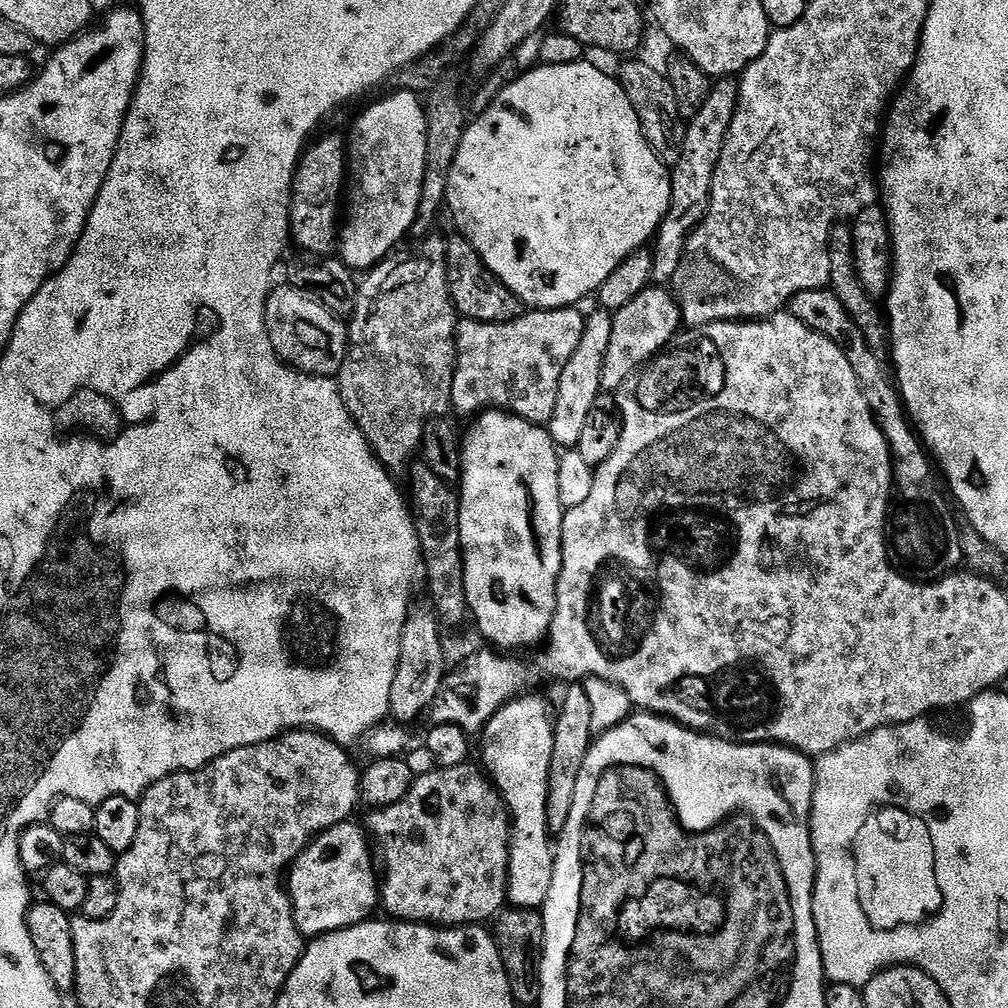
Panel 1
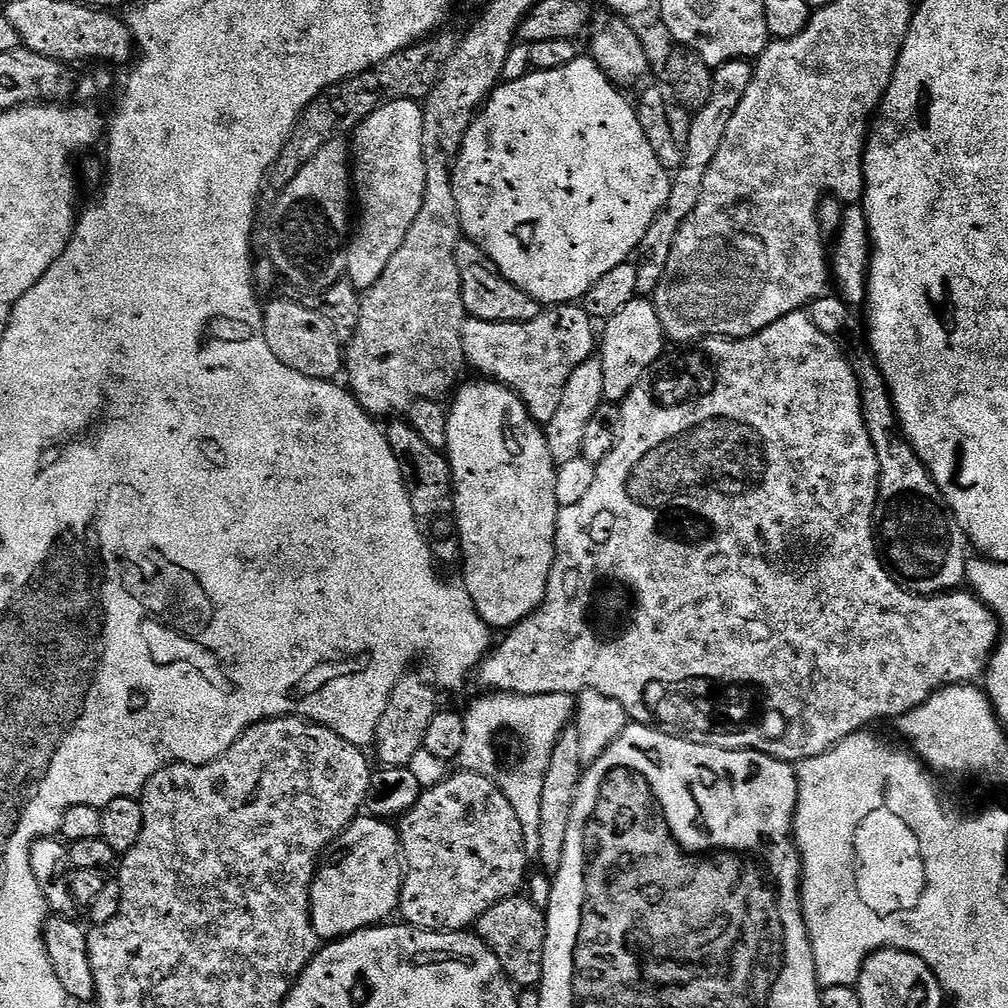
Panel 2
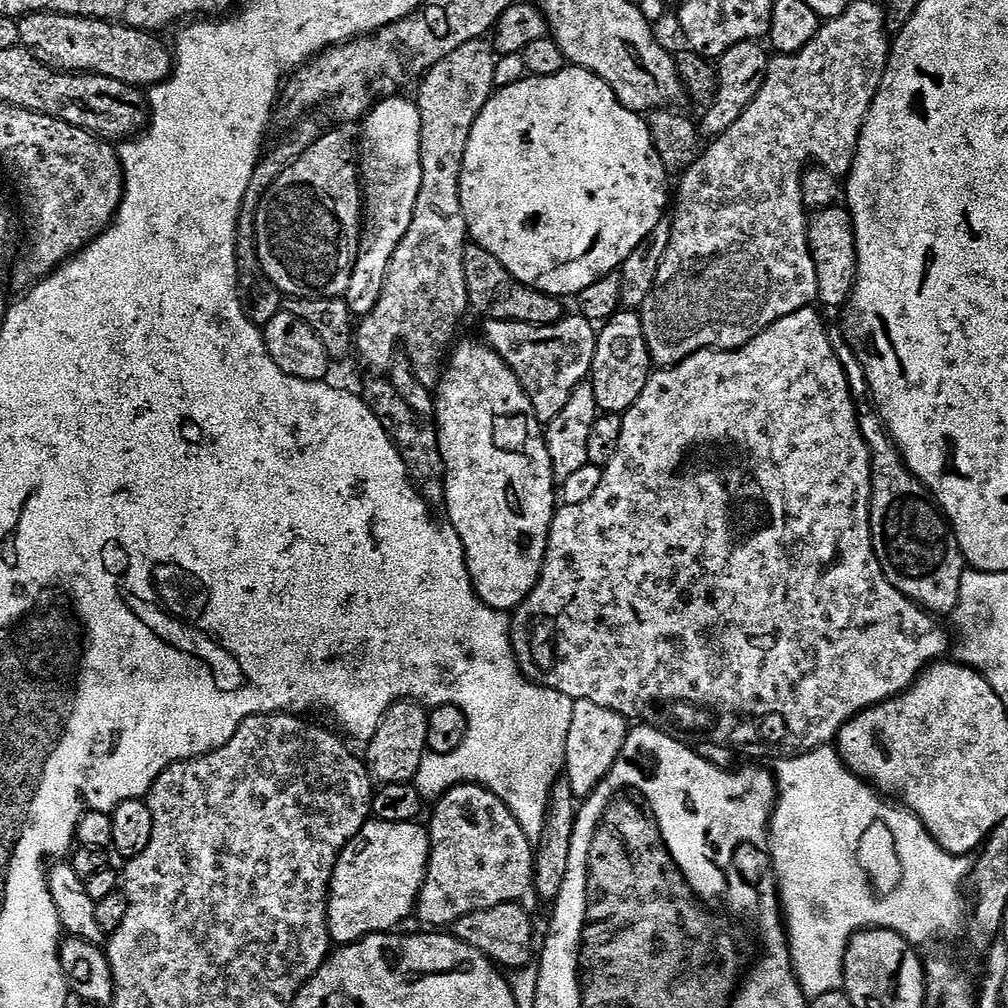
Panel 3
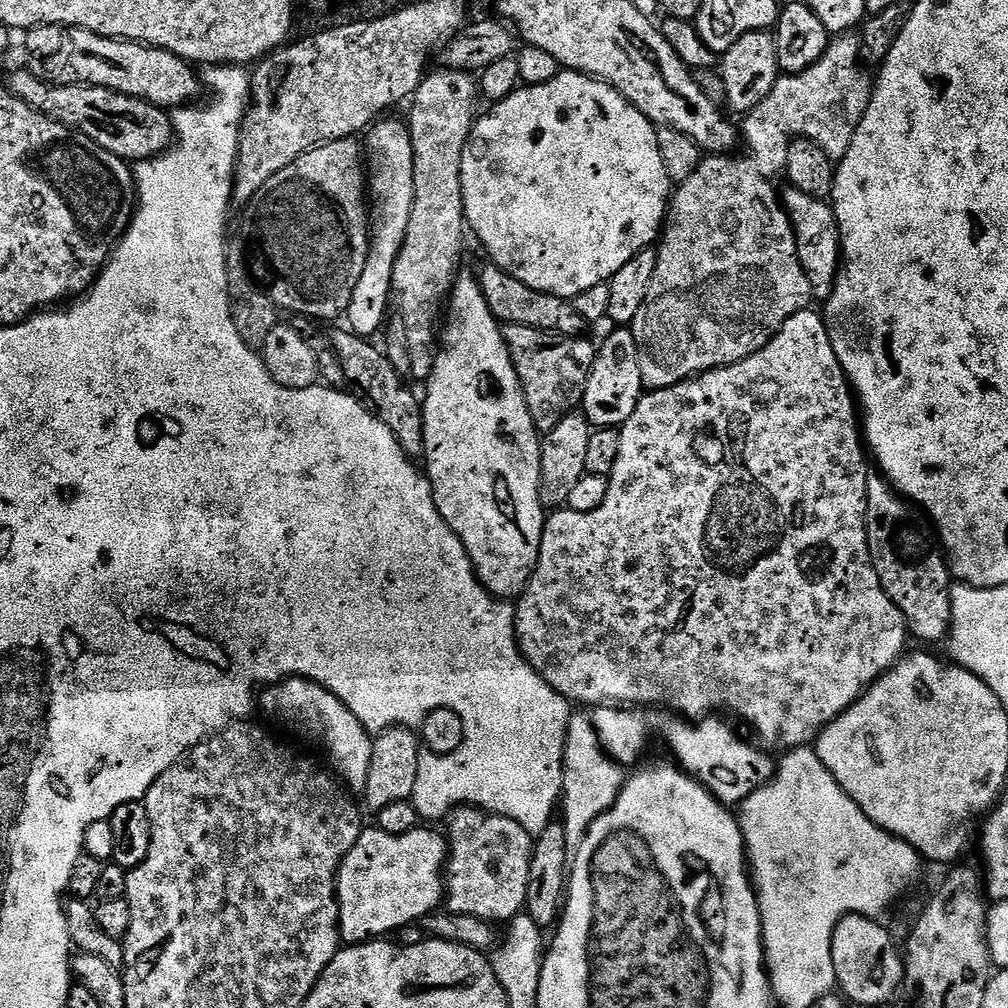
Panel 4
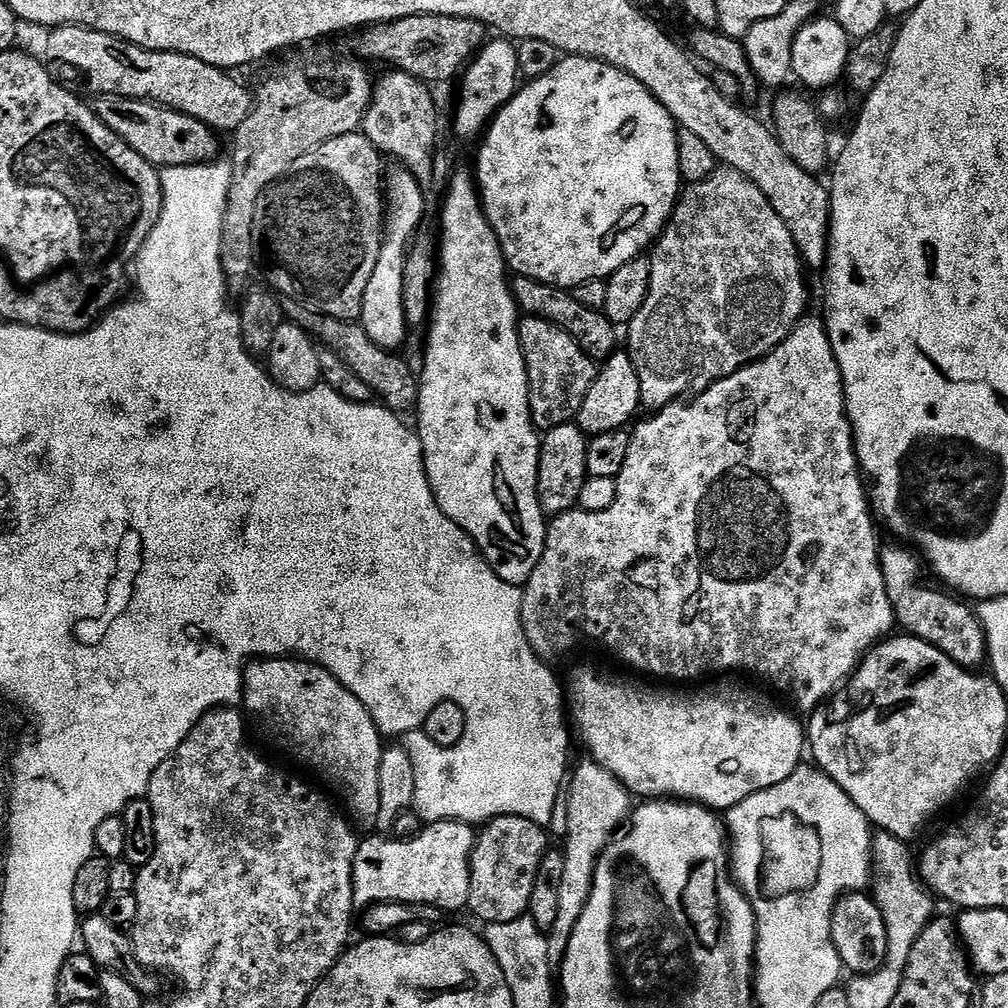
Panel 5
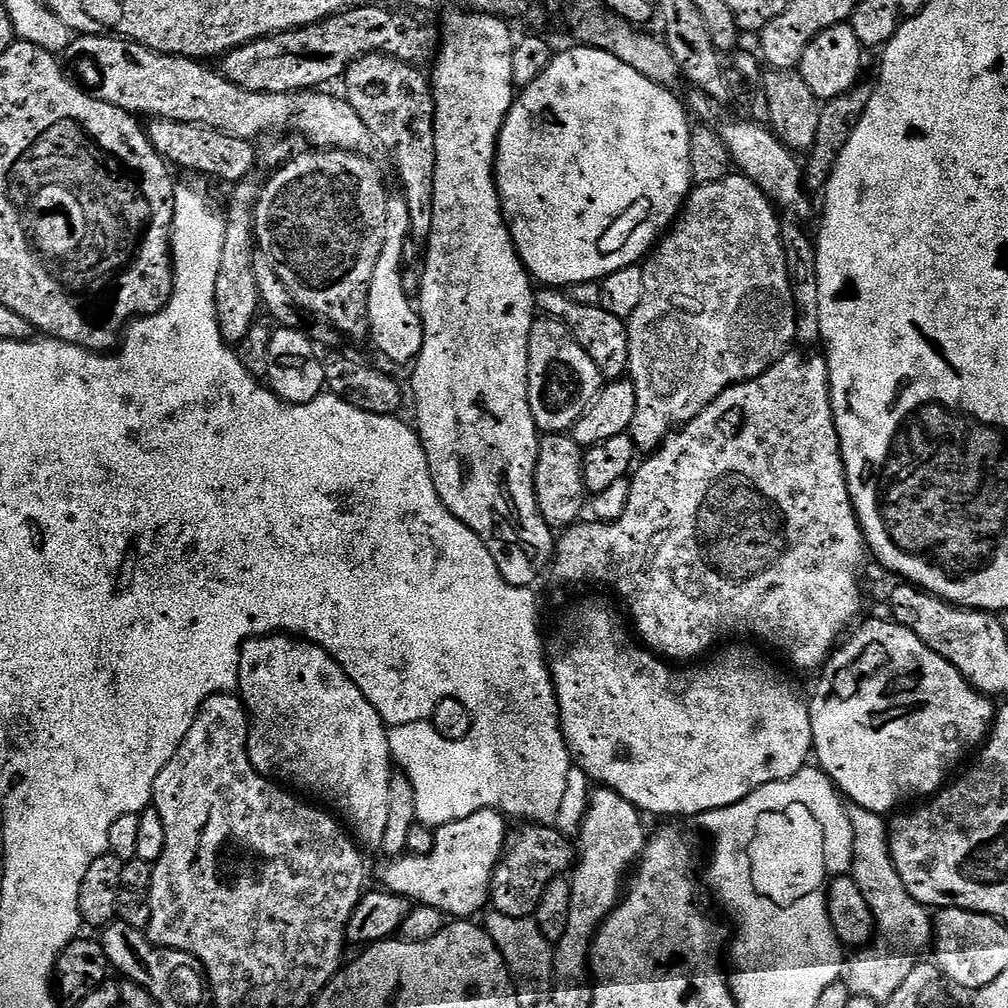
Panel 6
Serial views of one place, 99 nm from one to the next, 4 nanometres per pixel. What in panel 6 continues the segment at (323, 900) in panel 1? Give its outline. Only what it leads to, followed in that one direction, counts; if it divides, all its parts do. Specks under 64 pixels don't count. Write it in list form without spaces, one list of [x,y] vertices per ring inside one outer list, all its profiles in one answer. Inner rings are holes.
[[[483,808],[478,814],[463,816],[458,822],[450,822],[446,826],[435,829],[436,841],[434,850],[425,856],[411,854],[401,855],[399,858],[389,859],[384,868],[383,887],[389,892],[404,896],[417,905],[425,904],[437,908],[448,918],[472,918],[475,912],[480,912],[490,900],[492,890],[492,875],[506,851],[506,841],[510,836],[509,821],[504,813],[494,808]]]

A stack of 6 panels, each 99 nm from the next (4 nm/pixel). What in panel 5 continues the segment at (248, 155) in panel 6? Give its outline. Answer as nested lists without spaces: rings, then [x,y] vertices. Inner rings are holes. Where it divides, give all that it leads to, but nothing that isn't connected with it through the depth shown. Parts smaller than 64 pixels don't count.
[[[123,96],[103,100],[98,112],[100,119],[123,137],[140,156],[158,168],[207,163],[218,154],[215,129],[200,119],[155,101],[133,100]]]

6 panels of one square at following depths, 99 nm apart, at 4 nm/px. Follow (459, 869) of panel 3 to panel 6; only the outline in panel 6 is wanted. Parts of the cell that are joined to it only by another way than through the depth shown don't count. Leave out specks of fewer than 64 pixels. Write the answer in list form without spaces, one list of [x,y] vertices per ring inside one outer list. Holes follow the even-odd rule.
[[[529,823],[526,827],[520,828],[511,833],[511,843],[507,845],[506,851],[501,859],[500,865],[496,867],[492,875],[492,890],[490,893],[490,904],[499,915],[510,918],[522,918],[527,920],[535,917],[538,902],[542,902],[542,894],[551,880],[563,877],[573,867],[578,852],[572,844],[559,832],[556,826],[541,826],[537,823]]]

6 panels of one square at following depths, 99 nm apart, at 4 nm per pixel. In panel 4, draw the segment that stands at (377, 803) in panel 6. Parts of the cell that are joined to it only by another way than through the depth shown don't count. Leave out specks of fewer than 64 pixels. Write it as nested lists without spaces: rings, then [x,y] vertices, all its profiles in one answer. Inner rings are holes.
[[[289,676],[279,684],[265,687],[262,704],[268,712],[277,712],[288,724],[317,740],[328,751],[328,756],[340,767],[339,775],[354,790],[367,789],[372,762],[373,737],[348,705],[322,684],[303,676]]]

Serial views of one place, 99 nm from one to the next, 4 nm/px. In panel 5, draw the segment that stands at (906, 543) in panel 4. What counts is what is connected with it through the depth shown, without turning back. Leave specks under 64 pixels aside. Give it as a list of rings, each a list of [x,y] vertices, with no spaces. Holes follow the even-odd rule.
[[[892,543],[896,544],[889,548],[888,545],[881,547],[880,568],[884,572],[884,581],[892,599],[892,607],[896,610],[899,627],[920,640],[933,644],[961,667],[979,669],[979,664],[983,661],[985,663],[988,655],[988,637],[984,635],[984,627],[980,625],[977,613],[973,609],[971,612],[966,605],[959,604],[954,597],[947,596],[952,595],[947,591],[939,592],[938,589],[923,584],[920,575],[923,574],[925,565],[921,557],[903,543]]]

